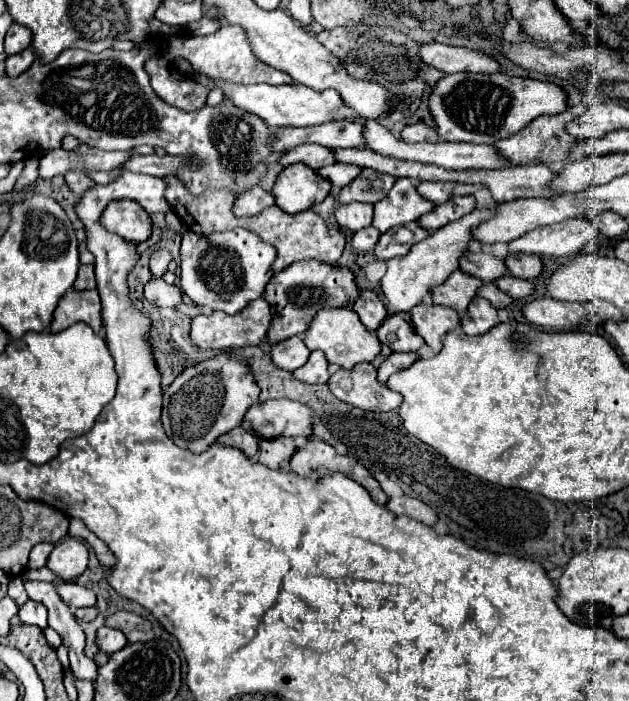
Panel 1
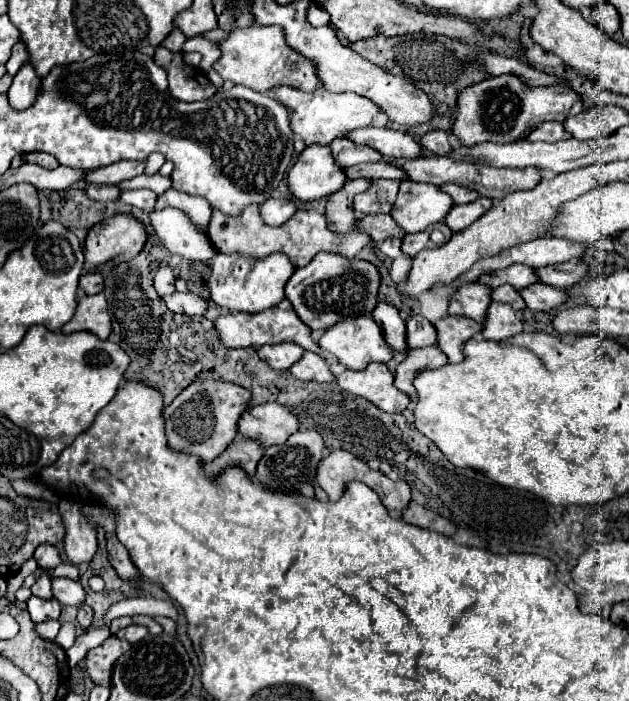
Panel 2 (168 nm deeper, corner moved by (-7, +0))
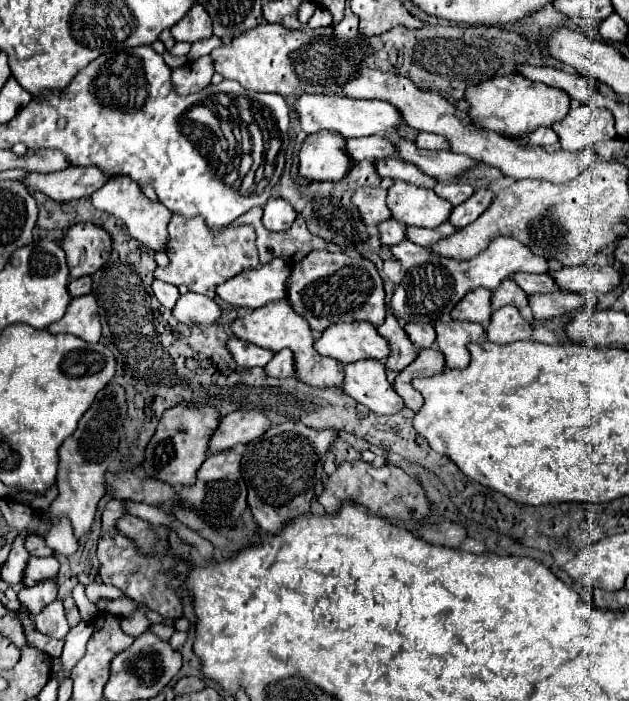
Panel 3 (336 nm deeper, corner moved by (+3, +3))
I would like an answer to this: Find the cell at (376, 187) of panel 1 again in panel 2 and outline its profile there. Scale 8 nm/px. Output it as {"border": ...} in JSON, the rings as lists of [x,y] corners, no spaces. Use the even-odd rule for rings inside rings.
{"border":[[[374,180],[370,188],[354,198],[354,208],[360,214],[388,214],[394,206],[400,180]]]}

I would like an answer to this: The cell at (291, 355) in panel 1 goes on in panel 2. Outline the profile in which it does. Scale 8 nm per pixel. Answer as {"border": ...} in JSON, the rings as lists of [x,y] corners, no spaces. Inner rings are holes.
{"border":[[[282,342],[282,344],[268,344],[268,346],[260,346],[258,354],[262,360],[266,360],[272,368],[276,370],[288,370],[292,368],[302,356],[304,356],[304,348],[294,344],[294,342]]]}

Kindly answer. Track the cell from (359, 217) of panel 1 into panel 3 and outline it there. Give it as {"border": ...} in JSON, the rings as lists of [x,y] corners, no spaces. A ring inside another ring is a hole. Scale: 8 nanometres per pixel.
{"border":[[[390,219],[378,225],[378,233],[382,237],[382,245],[396,245],[406,239],[406,225],[400,225],[398,221]]]}

